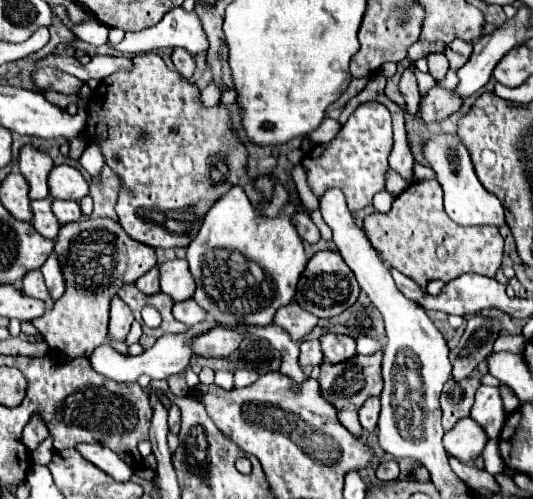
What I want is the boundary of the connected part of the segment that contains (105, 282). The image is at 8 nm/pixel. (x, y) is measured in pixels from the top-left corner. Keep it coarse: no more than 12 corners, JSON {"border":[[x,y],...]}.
{"border":[[111,219],[63,225],[67,291],[33,325],[51,349],[107,341],[111,295],[157,263]]}

